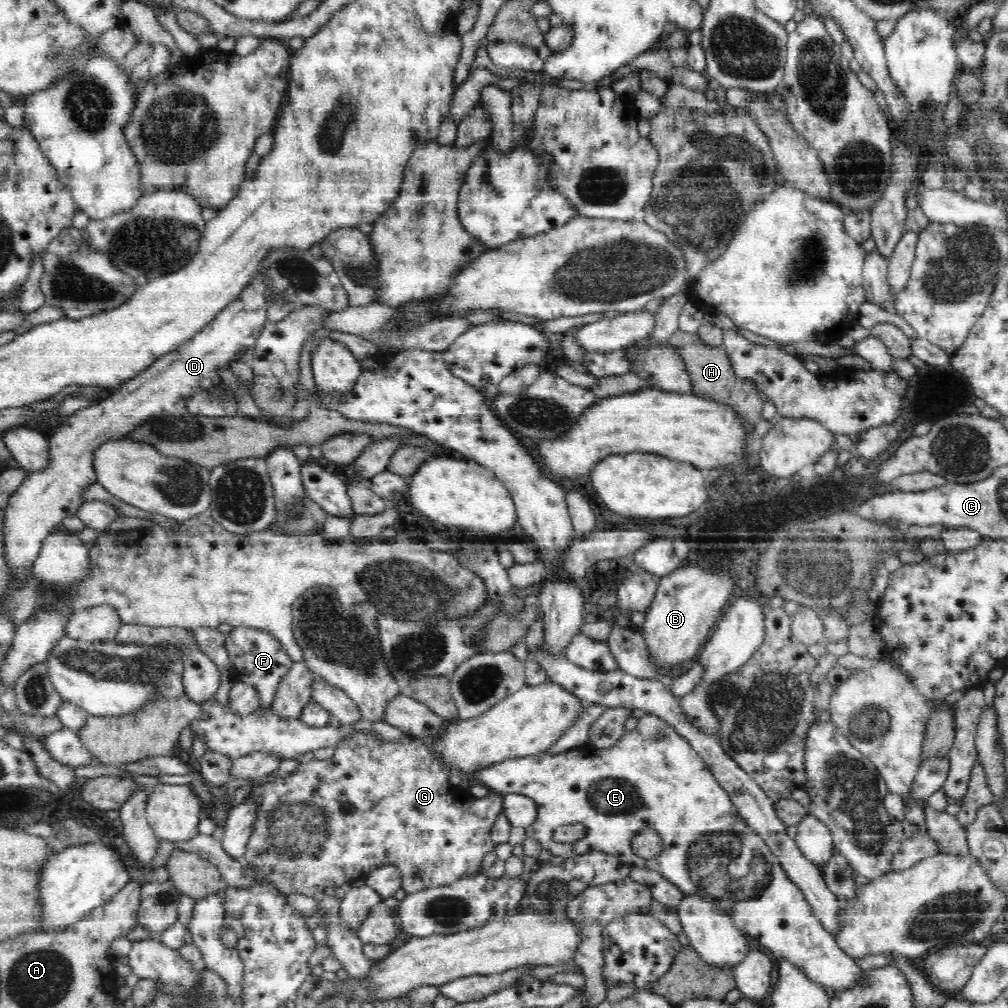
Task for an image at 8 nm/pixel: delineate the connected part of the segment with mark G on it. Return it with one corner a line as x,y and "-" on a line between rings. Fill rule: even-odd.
355,731
334,746
334,754
326,760
312,759
308,763
299,763
296,770
274,781
266,782
259,786
253,786
251,795
254,799
260,798
258,804
256,820
252,825
252,832
247,842
243,862
252,865
260,871
280,892
284,894
304,894
304,896
317,897
328,886
340,886
346,884
346,880
338,874
354,874
354,878
362,878
370,874
373,870
384,865
396,865
402,873
401,888
406,894
418,892
419,889
430,888
431,885
446,885
462,875
472,875
482,868
484,857
495,848
495,842
491,839
491,828
498,818
498,814
503,812
503,798
496,796
494,792
484,796
481,800
476,800
460,788
454,788
450,784
450,771
445,770
441,764
433,758
428,743
424,739
412,737
406,733
394,741
380,739
373,731

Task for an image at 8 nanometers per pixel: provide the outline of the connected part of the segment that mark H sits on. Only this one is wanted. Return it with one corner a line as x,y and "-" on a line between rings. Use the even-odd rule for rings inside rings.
679,329
670,336
668,344
670,344
673,354
681,360
683,368
690,378
692,393
736,406
737,412
740,412
750,425
754,425
764,418
762,412
765,400
760,389
753,384
753,381
736,375
732,361
723,345
708,345
701,340
697,333
684,333

